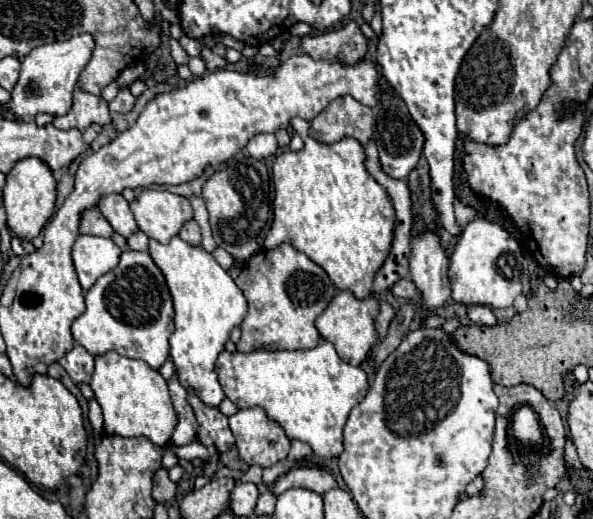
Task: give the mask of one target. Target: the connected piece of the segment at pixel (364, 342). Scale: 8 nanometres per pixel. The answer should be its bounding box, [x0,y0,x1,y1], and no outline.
[316,290,380,366]

